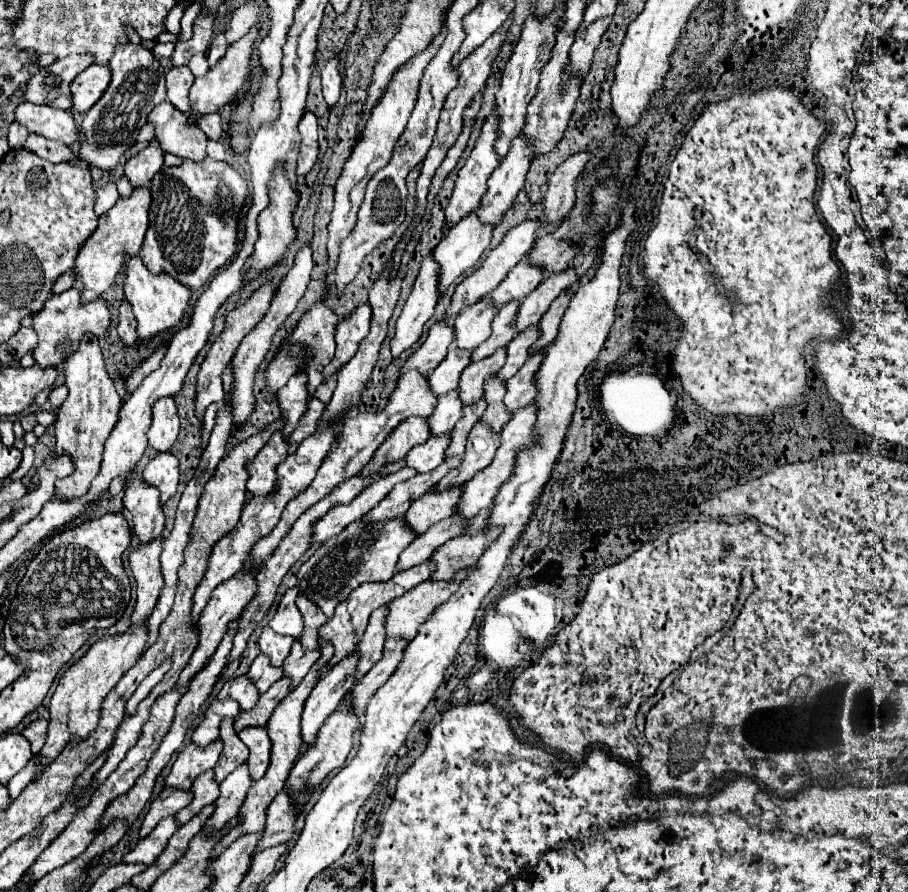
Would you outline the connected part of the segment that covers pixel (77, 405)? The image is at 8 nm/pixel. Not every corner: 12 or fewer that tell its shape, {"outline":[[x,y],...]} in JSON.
{"outline":[[96,336],[62,370],[56,454],[74,462],[60,500],[82,498],[100,470],[122,400]]}

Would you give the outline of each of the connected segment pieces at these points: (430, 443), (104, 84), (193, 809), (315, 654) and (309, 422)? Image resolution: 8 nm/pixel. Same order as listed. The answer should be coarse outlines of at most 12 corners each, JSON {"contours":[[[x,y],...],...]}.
{"contours":[[[450,434],[430,436],[414,446],[406,462],[432,472],[444,462]],[[92,64],[72,84],[74,110],[88,112],[108,88],[110,66]],[[214,772],[200,774],[192,786],[194,800],[176,820],[186,824],[220,796]],[[300,638],[286,658],[284,674],[294,688],[320,658],[318,650],[304,650]],[[310,400],[308,410],[290,434],[288,452],[298,448],[306,436],[316,432],[326,404]]]}

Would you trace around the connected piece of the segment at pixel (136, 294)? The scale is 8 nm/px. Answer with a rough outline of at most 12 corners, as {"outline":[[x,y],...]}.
{"outline":[[126,262],[124,294],[138,340],[178,326],[190,288]]}

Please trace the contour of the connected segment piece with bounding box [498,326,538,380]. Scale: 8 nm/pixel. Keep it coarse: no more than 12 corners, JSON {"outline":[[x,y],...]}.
{"outline":[[538,326],[518,332],[508,344],[506,364],[498,376],[512,378],[528,360],[538,340]]}

